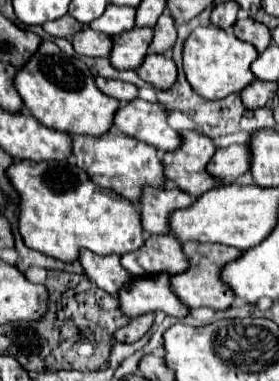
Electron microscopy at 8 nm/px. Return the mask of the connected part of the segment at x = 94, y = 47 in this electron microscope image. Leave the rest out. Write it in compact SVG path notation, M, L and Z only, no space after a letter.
M89 27L73 35L73 47L79 55L89 55L89 57L109 57L113 49L113 39L105 33L97 33Z

